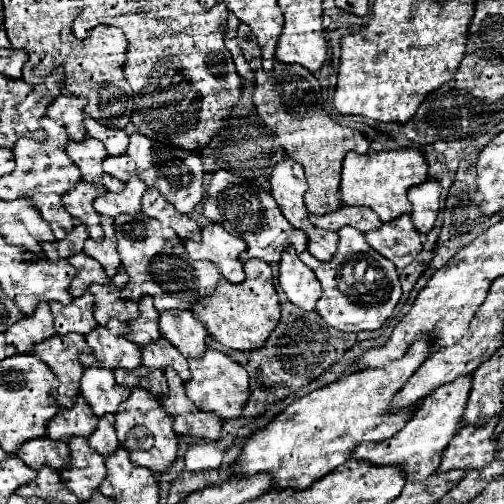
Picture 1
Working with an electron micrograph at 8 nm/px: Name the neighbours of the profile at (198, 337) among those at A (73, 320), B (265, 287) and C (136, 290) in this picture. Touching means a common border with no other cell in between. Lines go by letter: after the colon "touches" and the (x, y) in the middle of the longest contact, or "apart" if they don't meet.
A: apart
B: touches (200, 322)
C: touches (175, 309)

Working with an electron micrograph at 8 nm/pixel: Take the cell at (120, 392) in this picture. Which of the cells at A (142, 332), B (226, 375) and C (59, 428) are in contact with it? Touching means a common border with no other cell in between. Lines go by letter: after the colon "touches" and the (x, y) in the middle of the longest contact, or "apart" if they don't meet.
A: apart
B: apart
C: touches (89, 405)

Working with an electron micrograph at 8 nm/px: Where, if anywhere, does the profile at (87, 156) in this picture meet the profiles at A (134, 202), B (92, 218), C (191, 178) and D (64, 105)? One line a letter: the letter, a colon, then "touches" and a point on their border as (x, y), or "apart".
A: touches (117, 191)
B: touches (96, 183)
C: touches (108, 173)
D: touches (78, 141)

